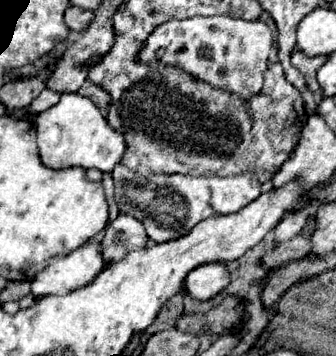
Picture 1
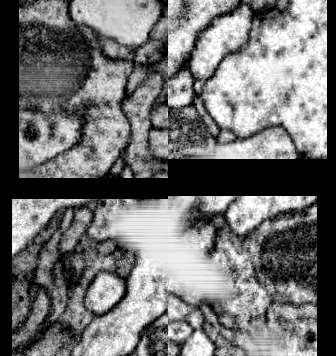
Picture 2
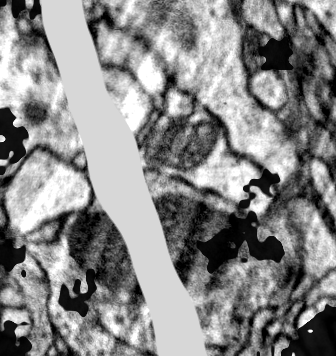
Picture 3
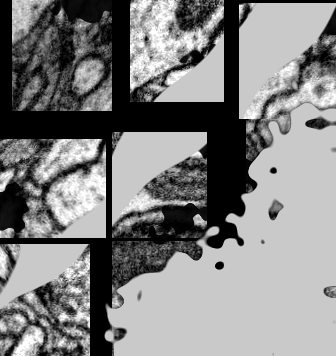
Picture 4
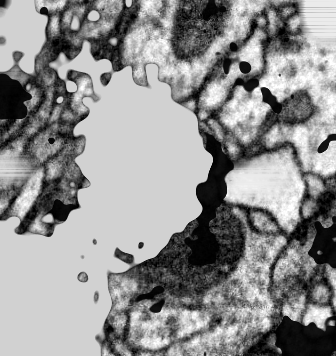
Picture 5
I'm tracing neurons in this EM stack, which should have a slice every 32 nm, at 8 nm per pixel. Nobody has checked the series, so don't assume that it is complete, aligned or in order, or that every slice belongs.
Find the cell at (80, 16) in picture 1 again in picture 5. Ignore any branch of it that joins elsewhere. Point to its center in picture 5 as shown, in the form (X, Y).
(322, 294)

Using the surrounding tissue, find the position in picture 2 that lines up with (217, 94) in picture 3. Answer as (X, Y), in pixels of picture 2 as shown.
(155, 299)

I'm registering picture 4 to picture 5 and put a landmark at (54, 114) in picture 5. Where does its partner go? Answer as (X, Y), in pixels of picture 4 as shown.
(55, 98)

